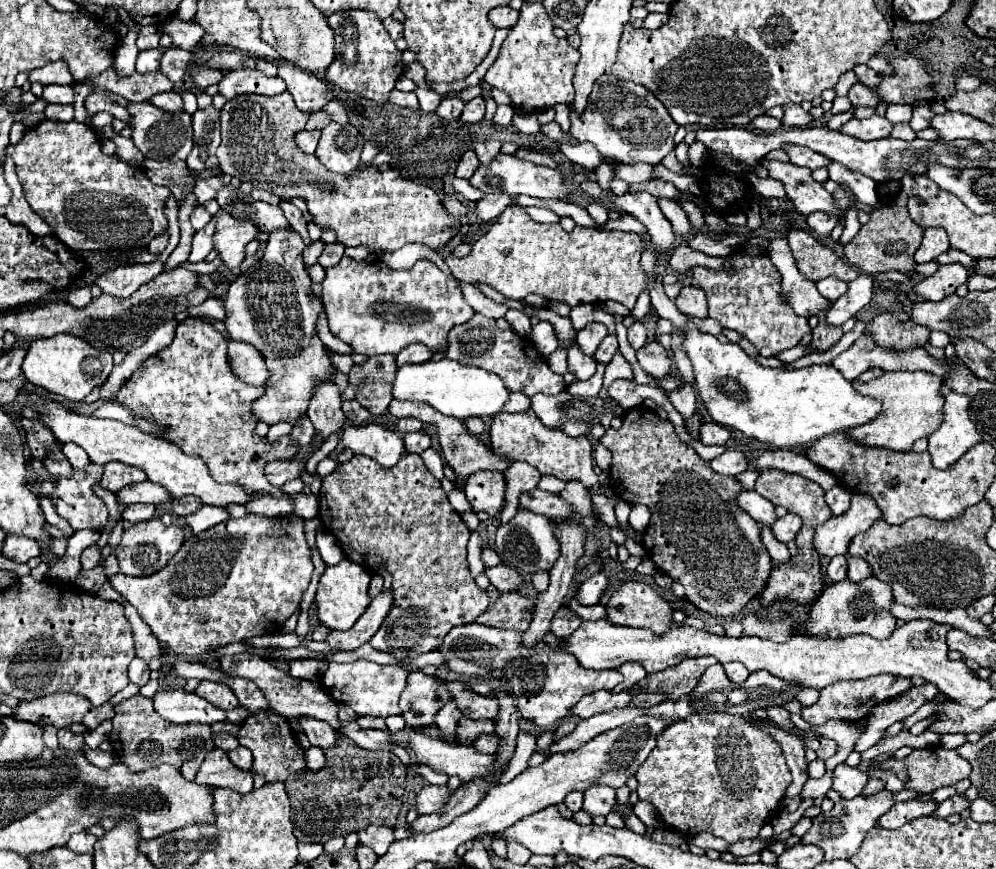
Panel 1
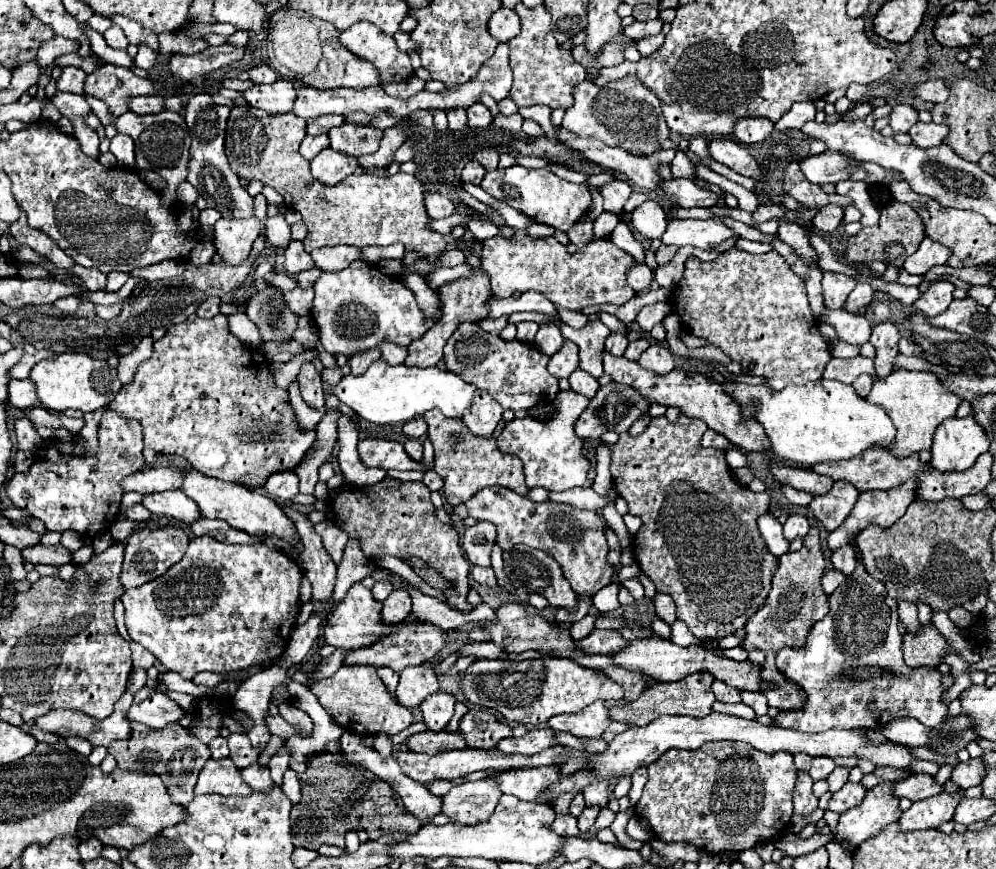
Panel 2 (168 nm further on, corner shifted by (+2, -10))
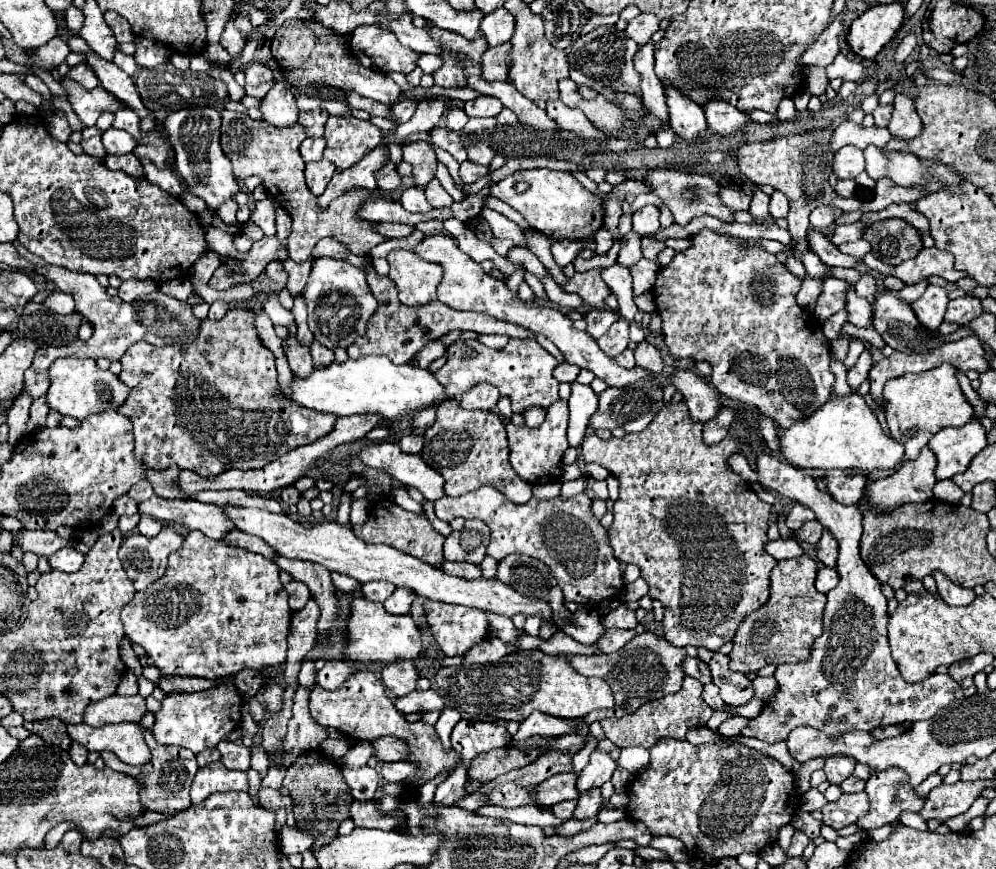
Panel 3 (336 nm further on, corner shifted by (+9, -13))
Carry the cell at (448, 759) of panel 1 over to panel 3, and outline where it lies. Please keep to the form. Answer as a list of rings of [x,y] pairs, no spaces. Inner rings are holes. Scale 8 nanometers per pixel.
[[[572,772],[554,774],[554,776],[546,778],[544,782],[536,784],[532,788],[532,794],[536,794],[538,806],[554,806],[562,800],[574,800],[574,798],[578,798],[576,776]]]

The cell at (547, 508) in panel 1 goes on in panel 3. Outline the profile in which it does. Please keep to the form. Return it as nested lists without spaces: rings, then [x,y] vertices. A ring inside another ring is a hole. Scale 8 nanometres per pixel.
[[[492,486],[474,490],[470,494],[464,494],[462,498],[450,498],[444,496],[440,500],[434,502],[434,510],[436,516],[444,522],[450,522],[458,516],[462,518],[478,518],[482,522],[486,522],[490,526],[490,530],[494,532],[492,536],[492,546],[488,546],[488,556],[502,560],[508,554],[528,554],[540,562],[544,562],[550,572],[554,574],[554,578],[558,580],[558,586],[564,592],[564,598],[568,602],[578,602],[580,606],[596,606],[598,602],[602,602],[604,598],[616,598],[620,596],[624,584],[622,584],[622,566],[620,562],[614,558],[612,550],[610,550],[610,540],[608,540],[608,532],[600,526],[600,522],[594,518],[592,514],[592,500],[588,494],[578,494],[578,498],[552,498],[552,500],[536,500],[532,498],[526,504],[514,504],[510,502],[502,492],[494,490]]]

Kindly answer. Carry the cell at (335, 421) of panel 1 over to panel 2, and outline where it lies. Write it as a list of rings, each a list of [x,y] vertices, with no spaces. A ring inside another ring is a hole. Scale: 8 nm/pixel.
[[[311,361],[303,363],[299,375],[297,375],[299,387],[301,387],[301,395],[305,399],[305,403],[313,409],[321,409],[325,405],[325,397],[323,397],[323,381],[321,381],[321,373],[315,369],[315,365]]]

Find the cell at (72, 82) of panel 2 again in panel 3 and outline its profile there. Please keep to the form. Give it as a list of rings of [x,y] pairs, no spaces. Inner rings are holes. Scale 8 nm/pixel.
[[[82,64],[70,68],[66,78],[76,82],[76,84],[80,84],[80,86],[84,86],[86,90],[92,90],[92,88],[96,88],[100,84],[98,78],[94,78],[94,74],[90,74],[90,70],[86,70],[86,66],[82,66]]]

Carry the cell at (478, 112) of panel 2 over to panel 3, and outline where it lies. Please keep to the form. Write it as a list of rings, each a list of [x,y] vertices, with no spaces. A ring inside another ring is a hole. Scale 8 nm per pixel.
[[[478,96],[474,100],[468,100],[464,104],[464,112],[468,118],[490,118],[490,116],[498,116],[502,110],[502,102],[498,98],[492,96]]]

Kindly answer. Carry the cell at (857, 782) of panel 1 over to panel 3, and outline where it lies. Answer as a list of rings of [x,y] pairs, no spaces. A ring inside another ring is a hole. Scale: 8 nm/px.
[[[856,792],[856,794],[842,794],[836,802],[828,802],[822,808],[824,814],[824,824],[832,828],[844,828],[848,824],[854,824],[856,818],[866,814],[868,808],[868,798],[866,792]]]

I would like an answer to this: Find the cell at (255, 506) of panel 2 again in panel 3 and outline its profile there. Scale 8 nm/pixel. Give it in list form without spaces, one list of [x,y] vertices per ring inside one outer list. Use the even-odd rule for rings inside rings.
[[[220,506],[222,512],[228,516],[228,520],[234,524],[236,530],[258,536],[266,544],[270,544],[280,556],[286,558],[298,558],[298,560],[312,560],[330,572],[340,572],[346,576],[356,578],[358,582],[370,582],[370,580],[386,580],[392,582],[394,586],[406,586],[414,590],[416,594],[428,598],[428,600],[438,600],[438,602],[448,602],[448,604],[462,604],[478,610],[490,610],[502,616],[512,618],[514,614],[522,612],[526,616],[530,614],[540,614],[544,620],[552,622],[550,606],[542,600],[532,600],[522,594],[516,594],[512,586],[504,586],[498,580],[464,580],[446,574],[442,568],[434,568],[426,562],[420,562],[418,558],[400,552],[396,548],[390,548],[386,544],[362,544],[354,534],[352,528],[340,528],[334,522],[318,522],[314,528],[304,528],[300,522],[292,520],[286,514],[272,514],[266,510],[258,508],[242,508],[242,506]]]

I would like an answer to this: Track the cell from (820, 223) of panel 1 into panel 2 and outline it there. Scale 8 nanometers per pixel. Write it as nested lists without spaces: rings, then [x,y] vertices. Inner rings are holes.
[[[827,205],[827,207],[819,209],[819,213],[813,217],[813,227],[817,231],[831,233],[841,225],[841,221],[843,221],[843,207]]]

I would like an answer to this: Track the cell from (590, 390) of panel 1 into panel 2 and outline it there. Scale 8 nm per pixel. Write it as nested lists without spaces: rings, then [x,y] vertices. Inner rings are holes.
[[[599,319],[589,321],[581,329],[573,329],[563,323],[557,323],[557,327],[561,327],[561,333],[565,339],[579,345],[579,359],[581,359],[579,367],[583,371],[587,371],[589,375],[593,375],[595,379],[599,379],[603,375],[601,355],[603,355],[603,343],[605,343],[607,335],[611,333],[609,327],[603,325]]]

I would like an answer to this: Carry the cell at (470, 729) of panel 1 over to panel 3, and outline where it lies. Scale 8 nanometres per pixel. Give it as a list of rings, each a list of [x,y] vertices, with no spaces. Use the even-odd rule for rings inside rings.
[[[386,736],[386,738],[378,738],[374,740],[374,754],[378,760],[382,762],[400,762],[406,760],[410,756],[410,746],[394,736]]]

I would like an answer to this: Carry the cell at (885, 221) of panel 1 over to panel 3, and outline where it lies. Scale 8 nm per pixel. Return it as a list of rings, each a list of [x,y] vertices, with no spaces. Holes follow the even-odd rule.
[[[886,218],[870,224],[864,232],[864,240],[870,242],[870,252],[878,260],[892,266],[914,258],[922,248],[918,230],[902,218]]]

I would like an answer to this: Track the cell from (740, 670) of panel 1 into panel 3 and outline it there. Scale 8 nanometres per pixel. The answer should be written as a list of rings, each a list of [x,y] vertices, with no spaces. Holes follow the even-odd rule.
[[[706,684],[706,686],[704,686],[704,694],[702,694],[702,698],[704,698],[706,704],[708,704],[710,708],[714,708],[714,710],[718,710],[718,708],[724,706],[724,700],[720,698],[718,688],[716,688],[714,684]]]

